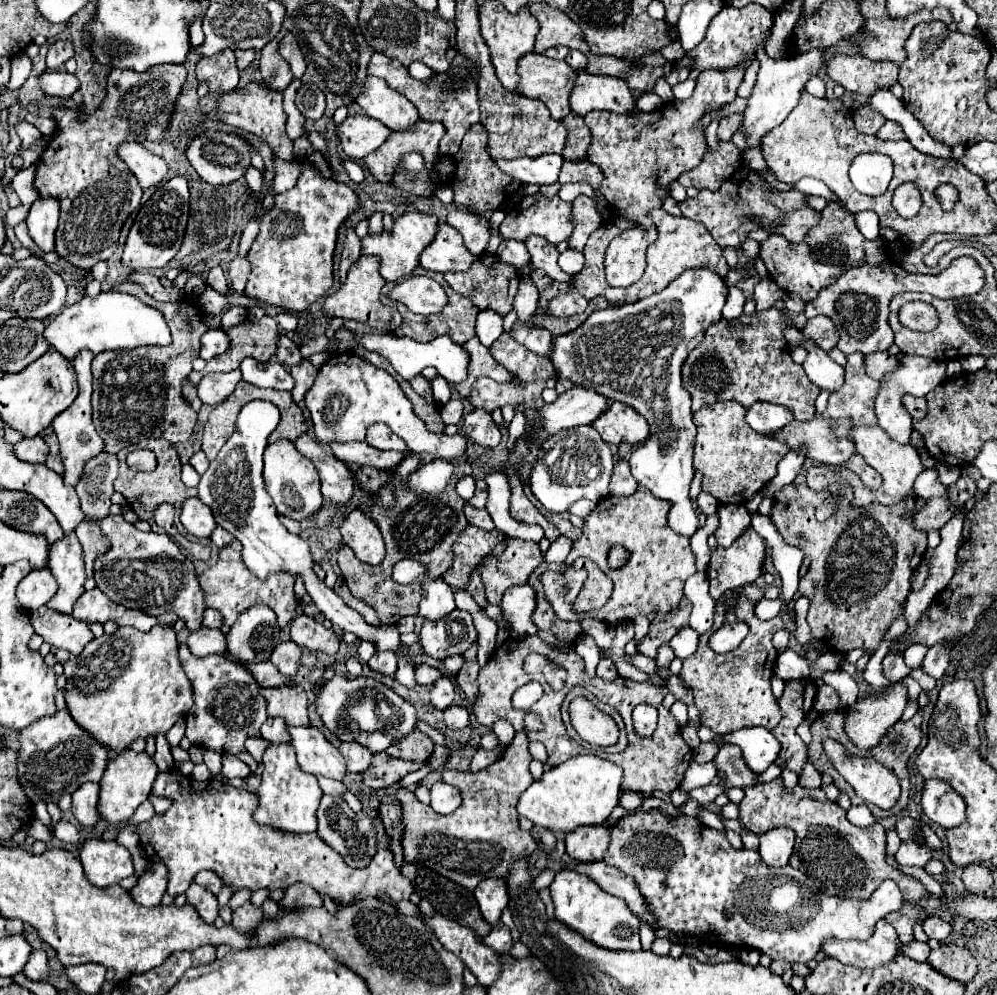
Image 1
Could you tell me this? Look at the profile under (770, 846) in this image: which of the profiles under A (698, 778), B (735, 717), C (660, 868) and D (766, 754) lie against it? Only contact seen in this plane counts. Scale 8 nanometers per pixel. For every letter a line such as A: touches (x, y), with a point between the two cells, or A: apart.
A: apart
B: apart
C: touches (768, 864)
D: apart

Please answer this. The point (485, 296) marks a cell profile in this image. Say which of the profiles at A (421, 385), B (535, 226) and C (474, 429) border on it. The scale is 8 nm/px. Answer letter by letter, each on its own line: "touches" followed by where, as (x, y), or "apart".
A: apart
B: apart
C: apart

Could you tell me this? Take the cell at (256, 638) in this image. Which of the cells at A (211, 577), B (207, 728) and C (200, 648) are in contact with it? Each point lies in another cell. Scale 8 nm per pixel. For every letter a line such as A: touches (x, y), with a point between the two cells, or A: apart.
A: touches (254, 604)
B: touches (235, 659)
C: touches (226, 644)

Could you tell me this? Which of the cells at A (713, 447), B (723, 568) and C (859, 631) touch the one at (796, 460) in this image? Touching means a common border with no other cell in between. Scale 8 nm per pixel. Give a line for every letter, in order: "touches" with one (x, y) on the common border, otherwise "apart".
A: touches (776, 470)
B: apart
C: touches (788, 484)

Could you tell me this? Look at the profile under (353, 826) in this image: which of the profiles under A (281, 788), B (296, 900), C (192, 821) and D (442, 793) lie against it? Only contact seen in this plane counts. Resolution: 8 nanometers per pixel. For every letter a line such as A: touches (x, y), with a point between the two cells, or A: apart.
A: touches (316, 812)
B: apart
C: touches (341, 855)
D: apart

